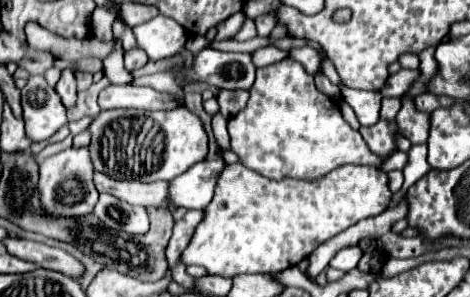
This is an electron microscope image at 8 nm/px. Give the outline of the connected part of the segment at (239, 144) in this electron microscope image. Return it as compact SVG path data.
M283 59L279 63L267 65L257 69L257 77L253 87L249 89L251 97L247 101L247 107L239 111L235 117L229 119L229 137L231 137L231 149L241 157L241 163L269 179L303 179L303 181L315 181L333 171L339 165L353 163L353 165L373 165L381 167L387 159L379 159L371 155L371 149L367 143L363 143L363 137L359 131L353 131L349 123L343 119L339 105L321 93L315 83L313 75L307 75L303 71L303 65L293 59Z

